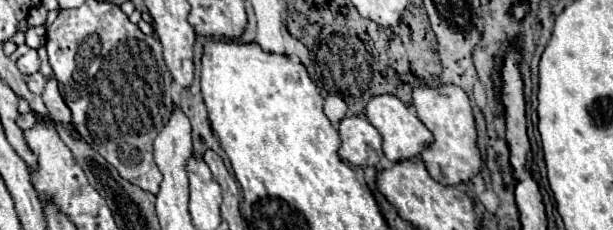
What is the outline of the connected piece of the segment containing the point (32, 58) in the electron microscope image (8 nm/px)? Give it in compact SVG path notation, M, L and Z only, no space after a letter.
M28 50L28 54L24 54L16 64L22 70L22 74L32 74L32 72L40 70L40 58L38 58L36 50Z

